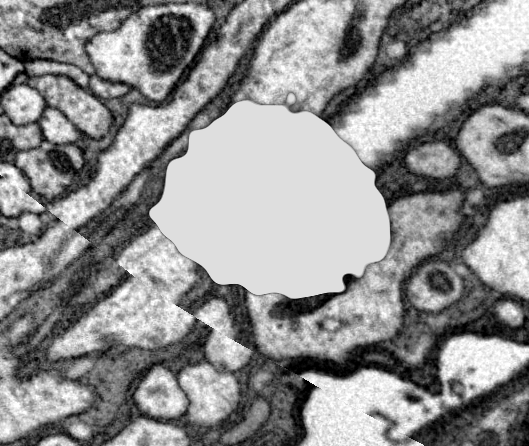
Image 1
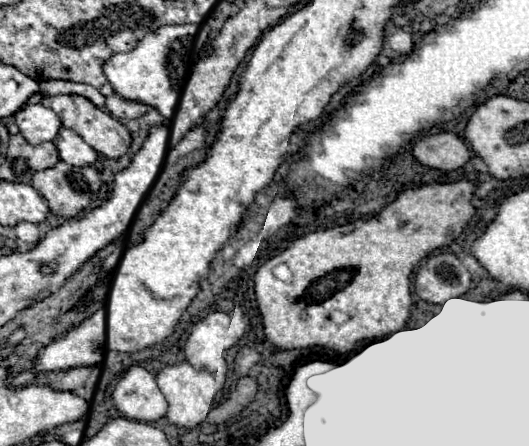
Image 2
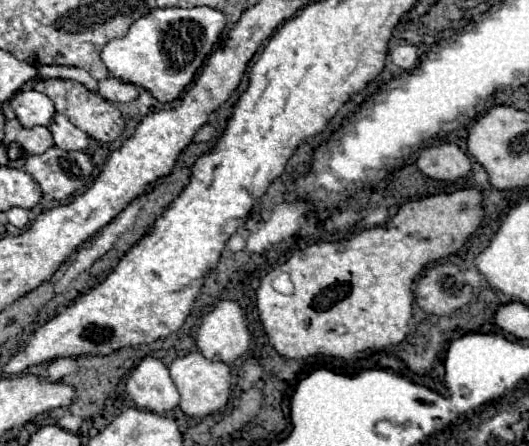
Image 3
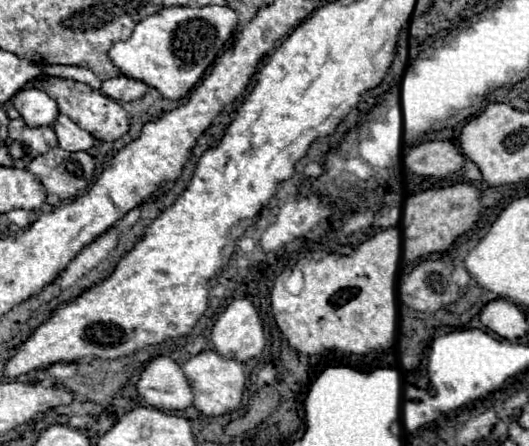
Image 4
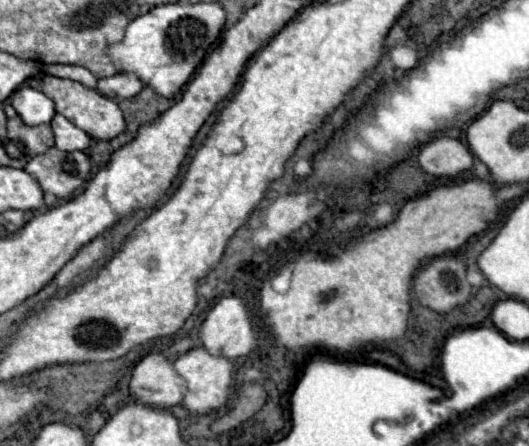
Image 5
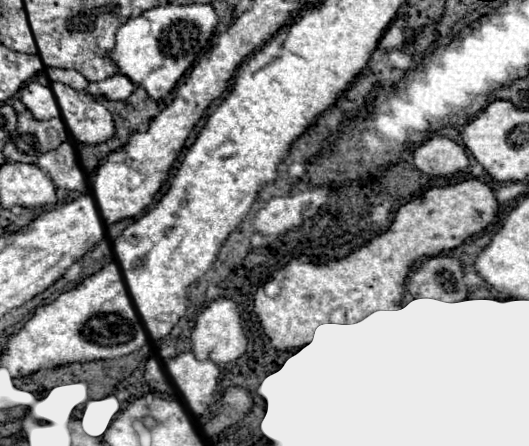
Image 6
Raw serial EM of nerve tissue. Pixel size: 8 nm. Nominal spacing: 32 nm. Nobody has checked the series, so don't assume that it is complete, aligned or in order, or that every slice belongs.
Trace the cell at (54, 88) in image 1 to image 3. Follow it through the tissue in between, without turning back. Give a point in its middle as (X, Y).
(100, 119)

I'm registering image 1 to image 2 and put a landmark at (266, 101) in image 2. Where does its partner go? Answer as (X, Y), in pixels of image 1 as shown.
(270, 88)

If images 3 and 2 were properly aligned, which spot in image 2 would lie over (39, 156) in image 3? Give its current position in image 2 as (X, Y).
(46, 171)

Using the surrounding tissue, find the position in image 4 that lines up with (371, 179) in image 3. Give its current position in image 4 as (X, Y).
(385, 180)

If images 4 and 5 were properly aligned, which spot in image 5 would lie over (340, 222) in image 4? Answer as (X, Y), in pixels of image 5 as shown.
(328, 221)

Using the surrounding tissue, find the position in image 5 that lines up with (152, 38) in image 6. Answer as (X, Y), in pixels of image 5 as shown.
(161, 34)

